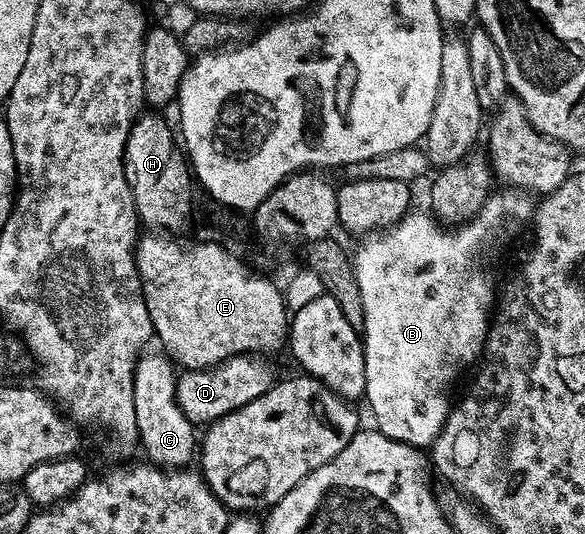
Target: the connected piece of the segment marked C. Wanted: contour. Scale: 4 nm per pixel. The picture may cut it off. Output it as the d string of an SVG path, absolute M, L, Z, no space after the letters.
M145 351L136 361L135 366L135 386L134 386L134 410L135 424L137 429L137 439L140 446L144 446L144 452L149 463L157 467L167 468L169 470L180 470L187 467L191 458L196 454L198 436L195 436L195 425L182 414L181 408L176 400L176 378L177 371L173 361L161 351Z

